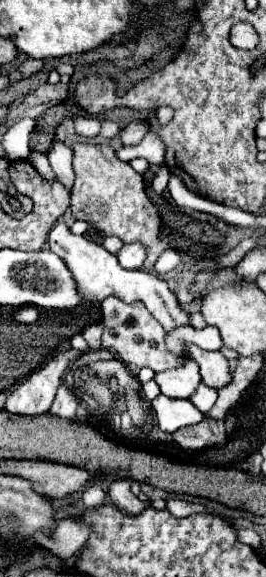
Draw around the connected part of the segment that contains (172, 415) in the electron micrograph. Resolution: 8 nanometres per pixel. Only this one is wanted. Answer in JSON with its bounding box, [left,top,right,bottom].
[151,395,203,433]

